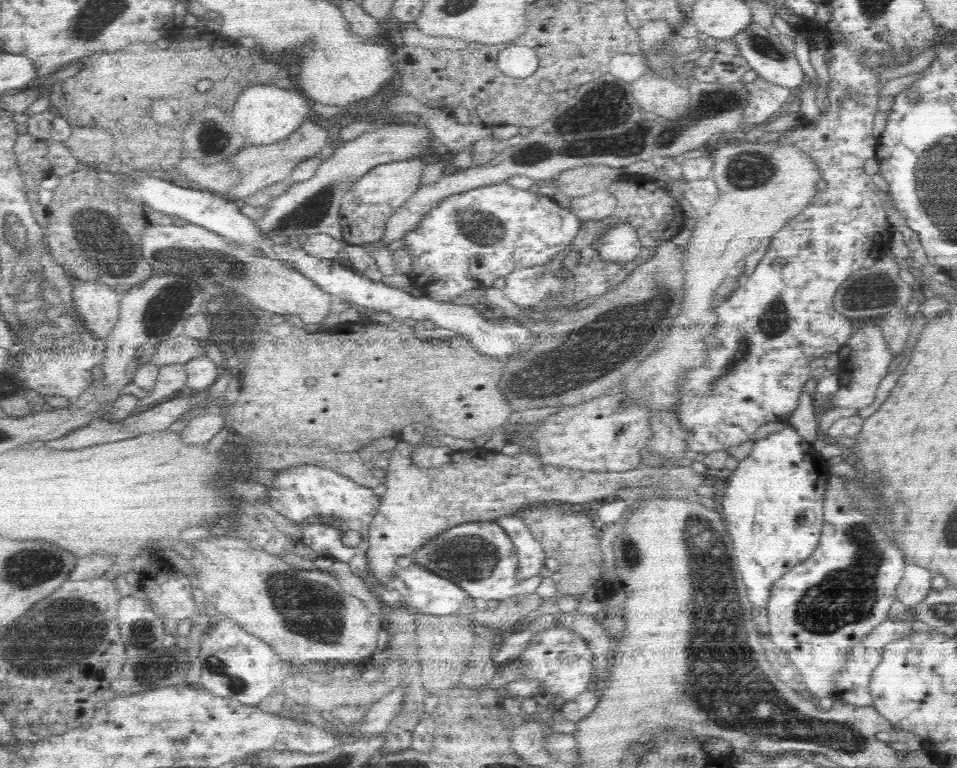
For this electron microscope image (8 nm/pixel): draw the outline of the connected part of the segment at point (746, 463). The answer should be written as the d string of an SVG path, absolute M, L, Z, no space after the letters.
M788 424L781 431L755 440L748 457L738 463L736 470L725 472L724 476L726 492L719 511L727 522L727 532L730 533L734 545L734 556L738 561L743 584L748 588L750 602L756 608L754 618L760 628L764 628L759 632L769 634L765 608L770 598L772 583L816 550L823 525L824 490L832 474L829 473L825 459L820 457L808 441L803 440L794 426Z

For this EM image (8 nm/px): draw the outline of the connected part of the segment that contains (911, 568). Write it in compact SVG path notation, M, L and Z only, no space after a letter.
M909 562L905 568L902 582L897 588L898 600L900 599L906 606L912 608L932 590L932 579L934 572Z

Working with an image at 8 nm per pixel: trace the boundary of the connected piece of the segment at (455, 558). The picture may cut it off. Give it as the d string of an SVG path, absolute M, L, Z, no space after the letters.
M493 520L484 522L468 522L448 528L438 534L434 540L424 545L420 554L412 556L413 561L420 562L434 574L462 587L472 598L484 600L506 600L520 594L536 593L541 584L543 574L534 575L524 580L518 580L517 550L508 533Z

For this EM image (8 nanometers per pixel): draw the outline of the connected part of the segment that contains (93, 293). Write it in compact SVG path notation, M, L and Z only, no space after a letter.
M77 282L74 288L74 305L78 306L78 316L86 328L90 329L97 338L106 340L109 332L116 326L120 318L121 295L114 287L106 283Z

